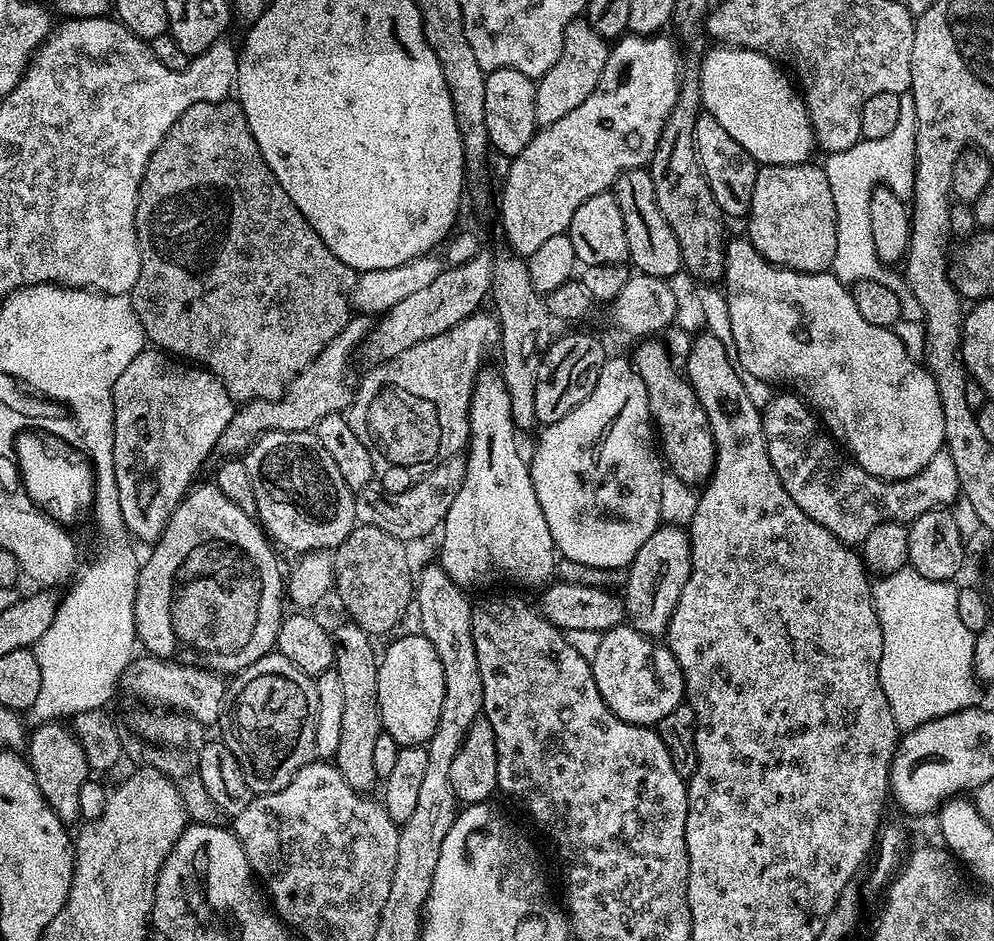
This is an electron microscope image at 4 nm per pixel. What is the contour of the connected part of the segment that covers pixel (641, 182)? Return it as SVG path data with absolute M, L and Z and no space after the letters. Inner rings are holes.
M647 167L626 170L616 179L614 195L626 226L631 267L645 276L665 278L672 278L676 271L681 271L682 250L678 246L678 238L674 238L674 230L670 230L670 222L666 222L666 218L662 218L662 210L658 210L651 171Z

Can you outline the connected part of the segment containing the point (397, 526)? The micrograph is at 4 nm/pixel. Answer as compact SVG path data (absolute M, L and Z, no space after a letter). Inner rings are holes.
M457 454L451 456L448 460L434 469L433 472L427 472L414 486L410 486L401 492L385 492L379 486L369 486L362 491L355 493L354 514L356 515L357 525L365 524L374 526L378 530L386 530L386 534L394 534L394 538L411 542L411 540L420 540L427 532L432 532L443 523L450 506L454 506L454 498L458 498L458 490L462 490L462 482L466 478L466 459L463 455Z

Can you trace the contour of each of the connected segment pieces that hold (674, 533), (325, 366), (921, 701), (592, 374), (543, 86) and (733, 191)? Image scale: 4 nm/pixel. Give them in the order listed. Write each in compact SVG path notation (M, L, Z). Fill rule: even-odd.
M661 523L654 534L642 542L642 550L634 554L632 563L626 569L622 599L627 623L646 637L663 637L668 631L674 606L678 606L678 598L682 598L682 586L686 586L686 578L690 578L691 565L692 547L687 531L678 524Z
M364 314L353 315L346 322L346 326L342 326L342 330L338 334L334 334L334 338L318 354L318 358L314 358L312 364L307 364L307 366L292 379L291 386L284 391L284 395L281 396L280 399L250 400L241 403L239 407L233 411L226 430L218 438L216 452L224 458L236 458L241 454L247 453L248 449L268 432L312 432L316 424L320 422L322 418L326 418L326 414L334 414L335 412L343 413L345 409L351 405L354 395L354 380L352 384L352 355L354 355L355 352L357 355L363 340L368 337L369 331L369 317Z
M911 566L879 577L872 584L872 601L882 626L880 681L886 702L890 702L890 714L894 714L897 729L911 730L919 724L954 714L963 708L971 708L977 703L978 681L972 669L976 636L966 630L966 626L958 619L957 591L955 583L922 578L922 574L915 572Z
M572 332L561 340L560 337L553 339L538 370L538 386L534 394L534 414L537 421L547 426L558 422L558 418L566 418L566 414L570 414L574 406L581 404L590 390L594 390L605 359L603 342L588 332Z
M575 18L566 26L562 54L558 54L558 62L546 70L536 80L536 93L534 94L534 118L537 125L553 124L558 118L570 114L574 106L586 102L586 97L594 86L598 86L598 78L602 78L602 66L606 66L606 58L610 44L600 36L587 19Z
M701 114L696 119L694 142L706 182L710 186L710 194L714 194L714 202L718 202L721 212L728 218L747 217L754 198L754 182L758 171L756 159L746 154L746 150L742 150L742 146L738 146L738 142L734 142L726 130L722 130L718 118L707 114Z

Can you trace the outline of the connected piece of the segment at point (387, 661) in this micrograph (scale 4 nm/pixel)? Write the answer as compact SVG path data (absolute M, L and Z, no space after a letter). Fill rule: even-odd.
M423 634L415 635L397 635L395 637L397 640L385 652L383 649L376 666L380 727L401 746L427 745L434 730L438 730L438 718L442 714L442 698L446 694L446 682L442 674L442 662L438 662L438 650L430 646L430 642Z

